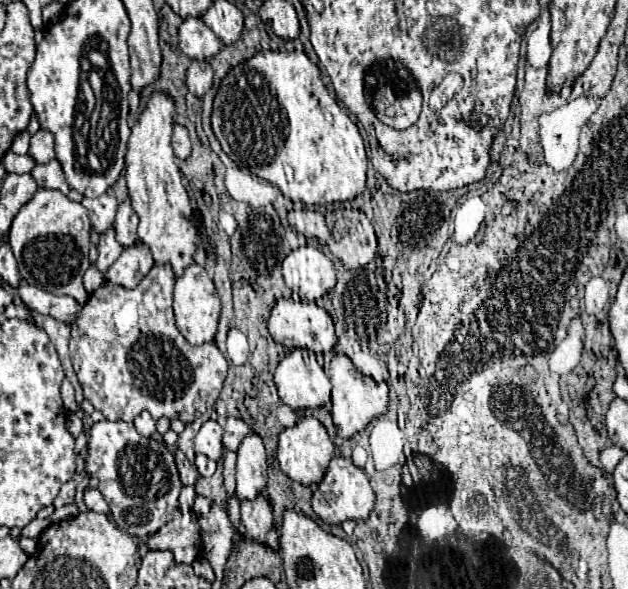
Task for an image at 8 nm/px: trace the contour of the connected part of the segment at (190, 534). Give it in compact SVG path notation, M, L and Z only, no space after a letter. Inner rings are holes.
M179 511L147 541L149 549L169 549L177 563L193 563L201 553L201 529L193 511Z

